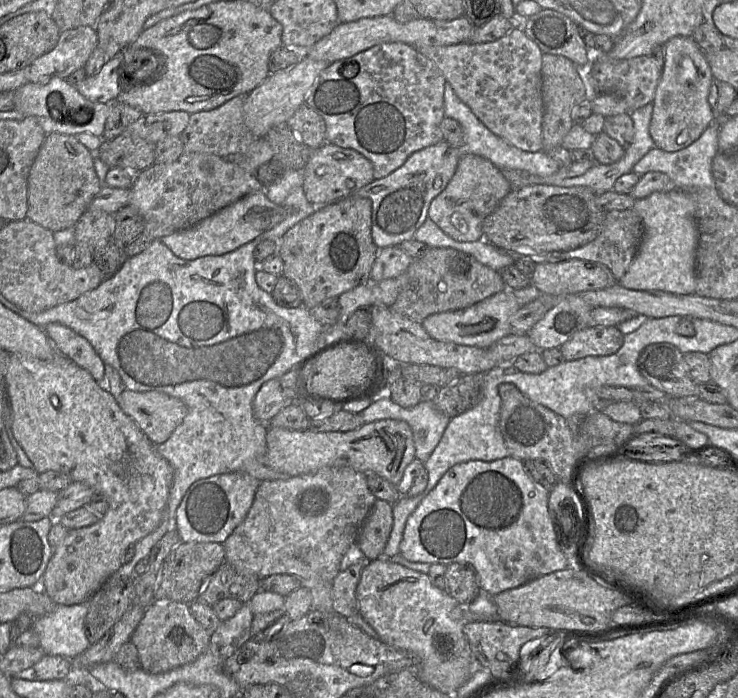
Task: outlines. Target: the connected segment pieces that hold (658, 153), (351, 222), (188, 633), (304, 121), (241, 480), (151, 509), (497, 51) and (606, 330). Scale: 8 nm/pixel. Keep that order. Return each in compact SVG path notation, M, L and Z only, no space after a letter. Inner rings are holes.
M711 121L696 141L676 152L666 152L654 147L633 166L632 171L639 176L652 171L665 173L674 182L675 188L680 190L716 188L712 175L712 161L718 153L718 129L719 126Z
M349 195L315 211L291 227L278 243L278 255L283 261L282 276L298 286L302 305L308 309L324 300L338 298L341 294L365 283L370 277L379 248L372 238L372 201L358 195Z
M153 601L129 641L138 650L141 668L150 674L160 674L195 661L209 648L210 634L197 622L188 604Z
M305 103L287 120L287 125L312 150L326 143L326 125L323 118Z
M243 472L217 474L194 482L176 509L175 528L181 541L223 544L245 519L260 482Z
M11 355L7 372L3 378L5 396L9 401L12 414L12 432L21 445L34 470L40 474L47 471L58 471L69 475L72 482L81 482L96 491L96 494L104 496L108 502L108 510L96 523L82 528L68 531L63 541L53 549L51 558L47 564L40 587L57 605L75 605L87 601L115 572L121 564L123 551L129 546L153 532L161 523L167 505L170 487L173 481L174 471L172 466L158 452L145 433L137 426L131 417L126 415L120 408L117 399L106 389L105 385L97 382L85 369L81 368L64 355L57 355L51 360L37 360L30 357Z
M515 25L505 36L489 43L464 42L445 46L413 47L436 64L456 95L491 132L523 151L542 150L544 105L541 68L543 52L534 41L526 36L521 26Z
M589 326L575 333L561 347L565 361L587 356L610 356L624 343L624 334L617 326Z

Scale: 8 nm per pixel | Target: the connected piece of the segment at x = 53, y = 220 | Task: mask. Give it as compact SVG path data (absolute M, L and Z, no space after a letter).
M48 134L30 168L28 175L28 210L26 218L52 232L74 227L103 184L94 168L95 153L74 135Z

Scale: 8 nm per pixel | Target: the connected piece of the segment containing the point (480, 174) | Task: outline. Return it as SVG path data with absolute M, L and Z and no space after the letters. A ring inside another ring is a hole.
M462 153L456 171L445 189L431 202L428 217L448 236L460 242L484 239L482 223L511 190L501 170L487 159Z

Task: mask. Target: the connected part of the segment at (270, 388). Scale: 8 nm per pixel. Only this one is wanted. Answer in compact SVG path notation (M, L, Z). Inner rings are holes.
M279 378L265 382L253 400L255 418L267 425L286 405Z

